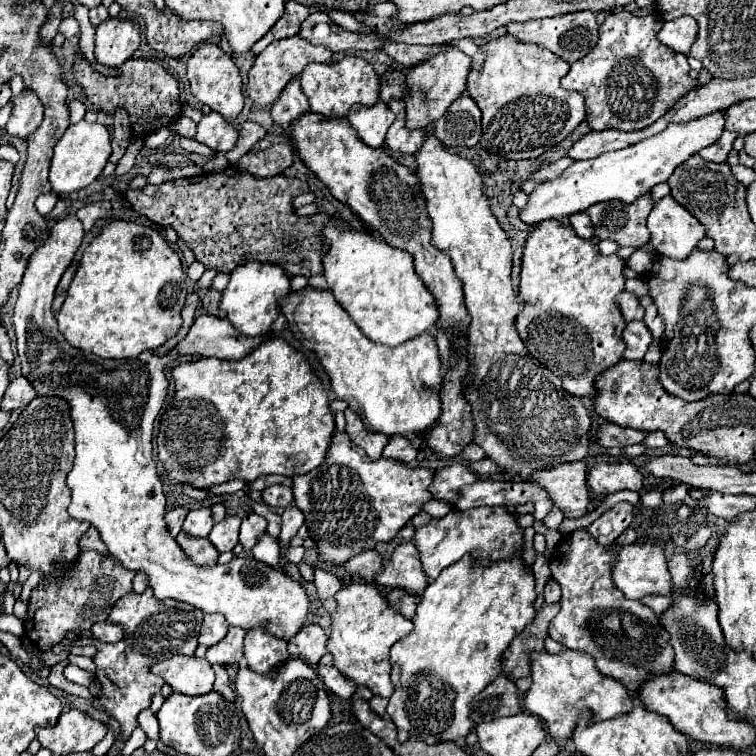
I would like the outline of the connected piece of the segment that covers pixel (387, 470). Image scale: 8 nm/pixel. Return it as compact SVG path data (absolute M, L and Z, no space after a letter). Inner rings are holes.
M335 433L327 459L317 469L299 475L293 479L293 503L303 511L305 523L309 525L311 539L315 541L317 553L325 563L331 565L345 565L349 559L363 551L375 549L379 543L389 543L395 539L395 535L423 509L427 501L433 499L429 487L433 483L433 473L429 469L417 467L411 469L395 459L379 459L371 461L367 459L365 451L355 447L347 433Z

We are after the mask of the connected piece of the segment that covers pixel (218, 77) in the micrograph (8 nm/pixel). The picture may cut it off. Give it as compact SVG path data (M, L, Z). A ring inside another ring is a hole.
M201 43L187 61L187 79L191 85L191 93L213 111L221 113L227 121L233 121L243 109L243 93L241 93L241 77L233 59L215 43Z

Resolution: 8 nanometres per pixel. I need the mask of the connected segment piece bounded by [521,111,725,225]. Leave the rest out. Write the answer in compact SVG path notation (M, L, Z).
M721 111L711 113L691 123L671 125L663 133L643 139L627 149L603 153L597 159L589 159L589 161L575 161L571 167L567 167L567 171L563 171L561 177L541 183L529 195L527 207L521 211L521 221L529 225L537 225L539 221L581 213L595 203L613 201L613 199L619 199L623 203L633 203L637 197L651 191L651 187L655 187L657 183L665 183L671 171L679 163L687 161L699 149L715 143L715 139L719 139L719 135L725 129L723 123L725 119Z

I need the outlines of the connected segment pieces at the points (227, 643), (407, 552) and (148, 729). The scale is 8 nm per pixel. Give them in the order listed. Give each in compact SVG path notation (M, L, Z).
M231 627L223 641L207 649L207 661L211 665L213 663L219 663L219 665L239 663L243 657L243 639L245 639L245 631L239 627Z
M405 543L395 549L393 557L385 561L385 569L377 577L377 583L389 589L401 589L415 597L423 595L429 581L413 543Z
M145 709L139 713L139 727L147 733L149 739L159 739L159 723L151 709Z

